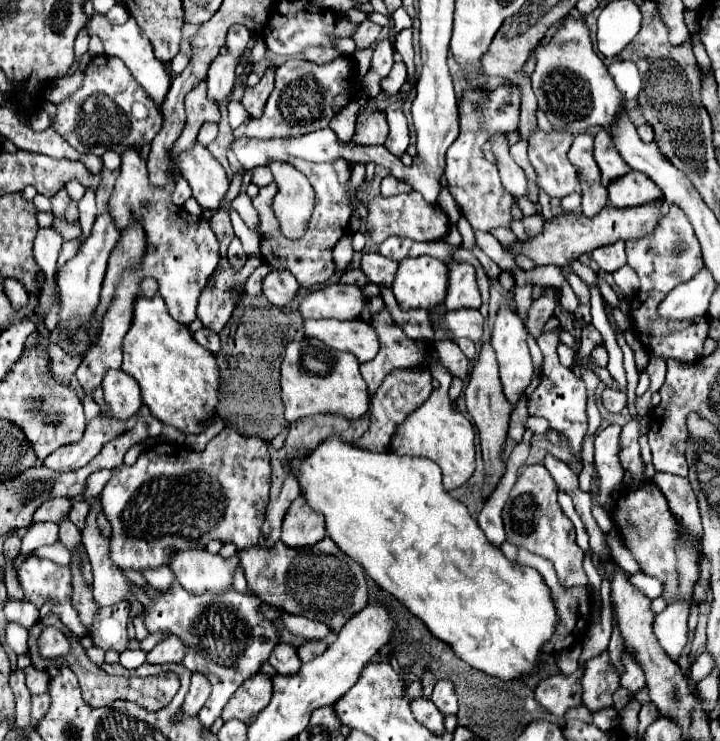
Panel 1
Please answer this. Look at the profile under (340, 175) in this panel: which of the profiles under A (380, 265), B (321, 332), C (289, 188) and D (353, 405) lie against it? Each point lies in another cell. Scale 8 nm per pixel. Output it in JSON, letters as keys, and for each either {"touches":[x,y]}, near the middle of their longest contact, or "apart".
{"A":"apart","B":"apart","C":{"touches":[311,212]},"D":"apart"}

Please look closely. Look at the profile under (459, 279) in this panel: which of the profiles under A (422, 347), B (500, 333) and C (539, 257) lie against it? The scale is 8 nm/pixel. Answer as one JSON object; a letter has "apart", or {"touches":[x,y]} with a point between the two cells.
{"A":"apart","B":"apart","C":"apart"}

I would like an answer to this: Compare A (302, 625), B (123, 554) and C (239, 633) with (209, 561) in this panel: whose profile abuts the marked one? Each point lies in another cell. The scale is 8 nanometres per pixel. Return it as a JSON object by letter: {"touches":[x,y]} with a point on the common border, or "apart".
{"A":"apart","B":{"touches":[183,550]},"C":{"touches":[201,594]}}

